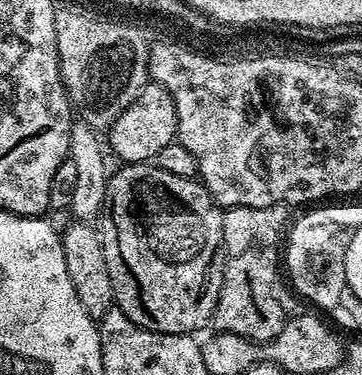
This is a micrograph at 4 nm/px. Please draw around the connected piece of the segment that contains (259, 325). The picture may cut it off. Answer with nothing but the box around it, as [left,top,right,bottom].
[211,249,287,345]

